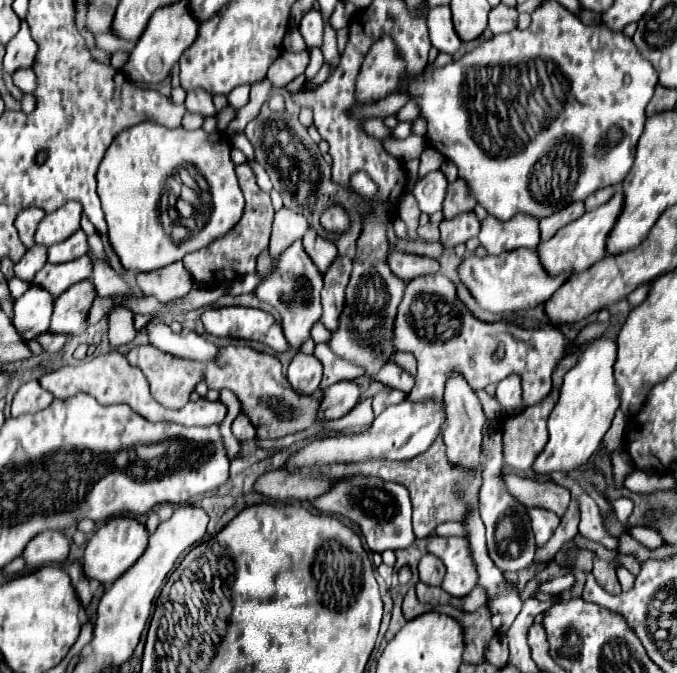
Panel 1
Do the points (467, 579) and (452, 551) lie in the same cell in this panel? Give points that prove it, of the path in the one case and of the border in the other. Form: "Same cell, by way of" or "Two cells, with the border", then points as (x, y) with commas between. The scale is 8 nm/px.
Same cell, by way of (450, 559)

